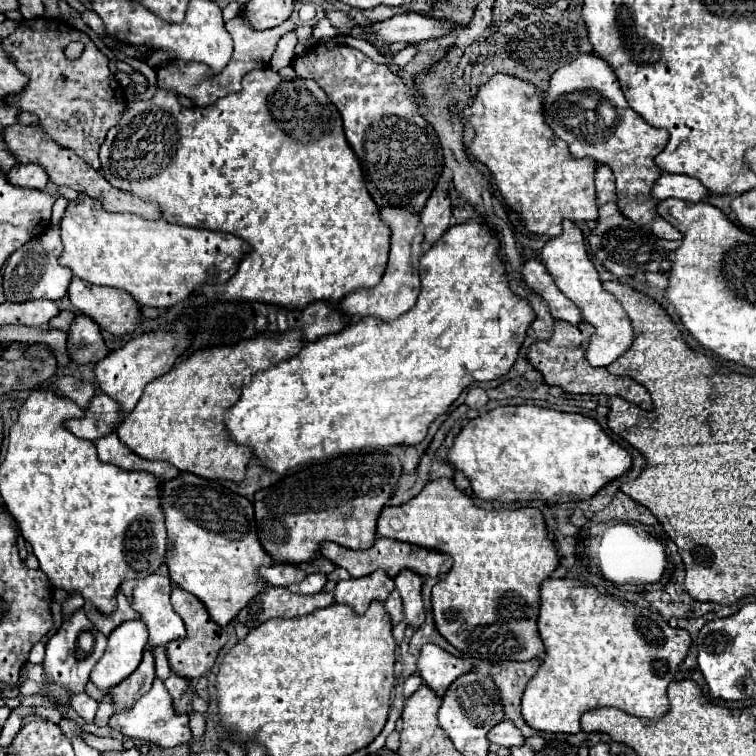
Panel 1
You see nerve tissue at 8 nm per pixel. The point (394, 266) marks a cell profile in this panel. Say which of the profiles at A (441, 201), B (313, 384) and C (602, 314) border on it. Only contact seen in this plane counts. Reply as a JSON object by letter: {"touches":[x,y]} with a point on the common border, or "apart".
{"A":{"touches":[421,230]},"B":{"touches":[405,311]},"C":"apart"}

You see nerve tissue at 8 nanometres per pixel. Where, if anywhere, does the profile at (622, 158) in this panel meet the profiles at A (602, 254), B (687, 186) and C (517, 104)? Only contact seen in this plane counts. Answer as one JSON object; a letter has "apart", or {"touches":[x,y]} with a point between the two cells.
{"A":{"touches":[621,211]},"B":{"touches":[652,188]},"C":{"touches":[560,137]}}

